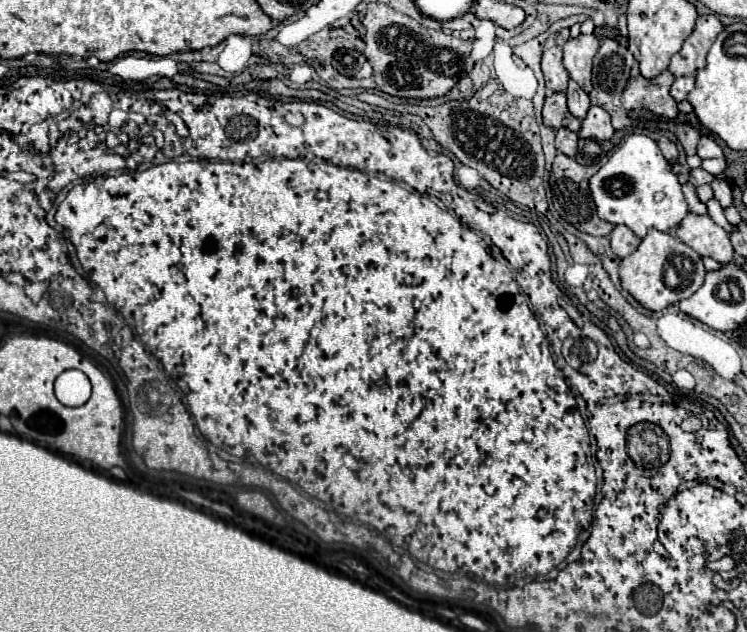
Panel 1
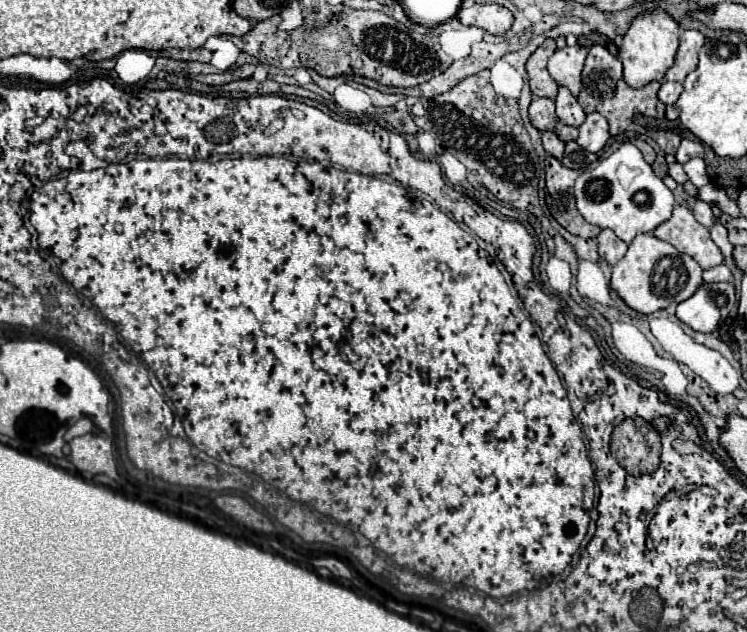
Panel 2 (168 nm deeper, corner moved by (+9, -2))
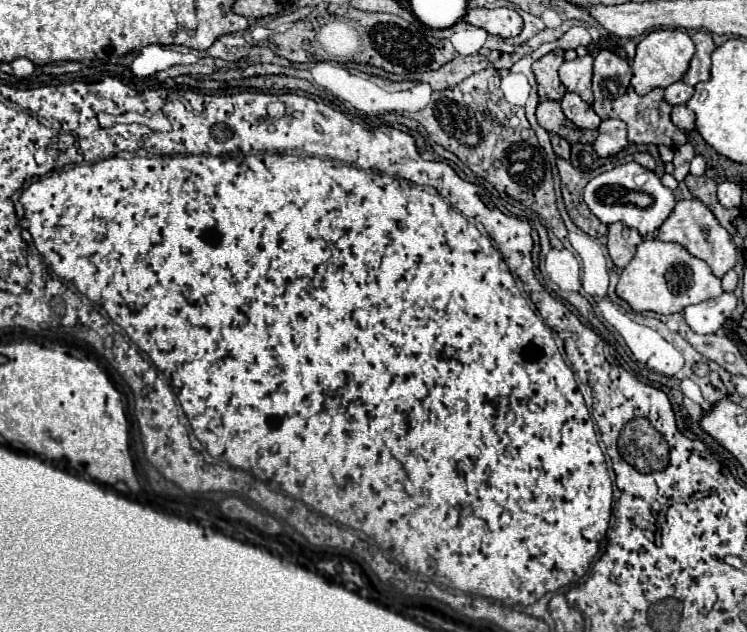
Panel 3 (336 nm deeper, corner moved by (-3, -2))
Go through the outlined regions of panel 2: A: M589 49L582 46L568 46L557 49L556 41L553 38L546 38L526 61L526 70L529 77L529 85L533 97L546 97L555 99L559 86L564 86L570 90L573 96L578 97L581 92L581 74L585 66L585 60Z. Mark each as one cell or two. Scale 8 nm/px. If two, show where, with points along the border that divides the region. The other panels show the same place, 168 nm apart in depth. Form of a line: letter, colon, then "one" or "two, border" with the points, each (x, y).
A: two, border (556, 48), (548, 57), (546, 67), (549, 75), (559, 85)

